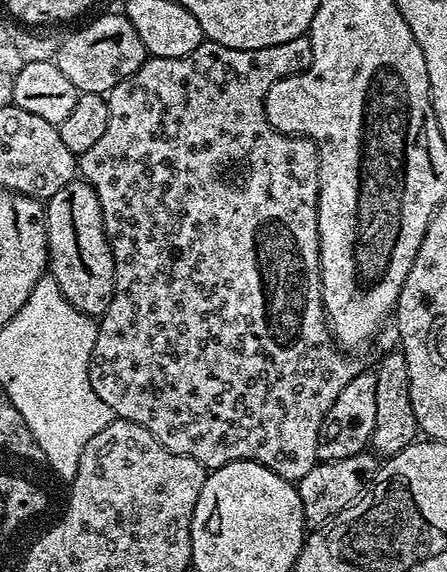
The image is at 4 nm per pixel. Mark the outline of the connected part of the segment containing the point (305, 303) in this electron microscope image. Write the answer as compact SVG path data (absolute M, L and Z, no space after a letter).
M307 35L290 38L290 42L278 42L278 46L266 46L262 50L234 50L230 46L222 46L218 42L205 39L204 43L198 45L190 54L186 54L182 58L153 56L145 59L144 65L137 72L130 74L130 78L118 82L118 86L114 86L106 93L108 109L110 110L110 118L106 122L106 131L102 134L102 138L98 138L97 144L90 146L90 150L79 153L78 156L79 175L87 184L91 184L92 189L98 194L98 202L102 206L104 233L112 251L114 270L116 271L114 294L110 298L110 306L98 320L96 341L88 367L90 370L90 386L94 386L94 394L98 394L98 398L102 398L102 402L106 402L106 406L110 406L113 417L141 424L143 428L150 430L150 434L154 434L154 438L158 438L158 442L162 442L162 446L166 446L166 450L194 458L206 470L215 470L226 466L230 460L253 460L270 470L274 470L274 474L278 474L287 480L298 482L302 478L306 478L306 474L310 474L310 470L318 462L316 459L318 430L322 426L324 415L328 413L330 406L334 406L338 394L342 394L342 386L346 386L346 382L350 382L350 378L354 378L358 371L358 365L348 357L351 355L345 354L338 347L324 314L322 290L320 289L320 239L316 233L316 195L320 189L320 159L316 157L316 143L302 136L288 136L285 132L274 130L274 126L268 124L268 119L264 113L264 99L270 90L270 86L274 86L274 82L278 82L283 76L294 76L297 72L305 72L311 61L312 47Z

